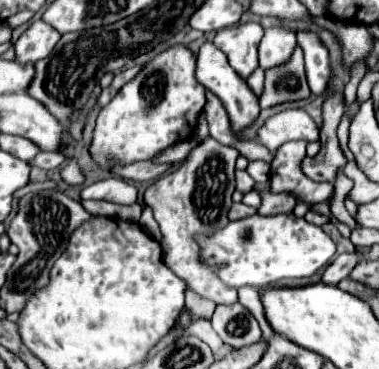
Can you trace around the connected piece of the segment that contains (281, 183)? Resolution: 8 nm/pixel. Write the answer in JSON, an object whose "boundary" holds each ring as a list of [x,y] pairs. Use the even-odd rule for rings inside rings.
{"boundary":[[[288,141],[272,157],[270,163],[270,191],[272,193],[290,193],[306,205],[332,203],[334,185],[314,183],[304,175],[300,165],[306,157],[307,142]]]}

